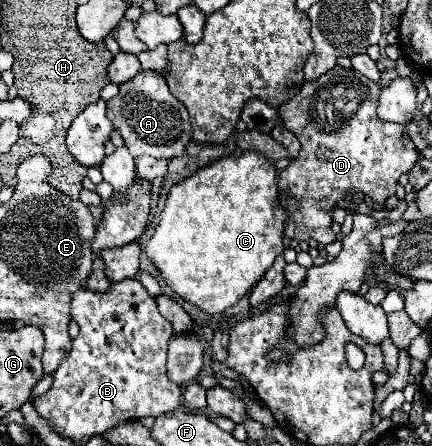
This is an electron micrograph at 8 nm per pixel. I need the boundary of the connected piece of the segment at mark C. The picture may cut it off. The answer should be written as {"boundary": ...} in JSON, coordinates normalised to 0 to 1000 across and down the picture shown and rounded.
{"boundary":[[[567,339],[558,348],[502,357],[396,419],[368,504],[336,563],[405,657],[484,706],[498,706],[539,688],[595,639],[600,621],[609,621],[632,585],[660,563],[655,518],[669,487],[646,455],[641,397],[646,383],[632,361],[590,339]]]}

